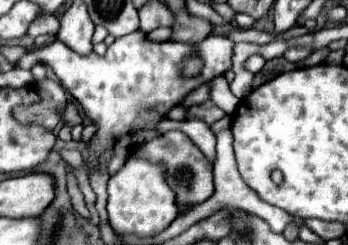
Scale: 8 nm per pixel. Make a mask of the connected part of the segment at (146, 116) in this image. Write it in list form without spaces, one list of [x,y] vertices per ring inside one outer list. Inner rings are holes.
[[[136,30],[132,34],[116,38],[108,46],[104,56],[98,56],[94,52],[82,56],[70,50],[60,40],[56,40],[44,48],[38,48],[22,56],[16,66],[30,70],[34,64],[48,64],[62,82],[64,90],[68,90],[80,102],[86,116],[92,118],[92,122],[98,126],[94,140],[88,142],[88,152],[90,152],[88,164],[92,168],[96,166],[96,154],[106,144],[110,144],[112,140],[116,140],[126,132],[152,128],[160,118],[166,116],[166,112],[172,106],[180,104],[190,90],[198,88],[200,84],[208,82],[218,74],[224,74],[232,66],[232,50],[234,50],[234,42],[228,36],[210,34],[196,48],[200,58],[204,60],[202,74],[198,78],[182,78],[180,76],[182,58],[194,52],[194,48],[174,42],[160,42],[160,44],[148,42],[144,32]]]

